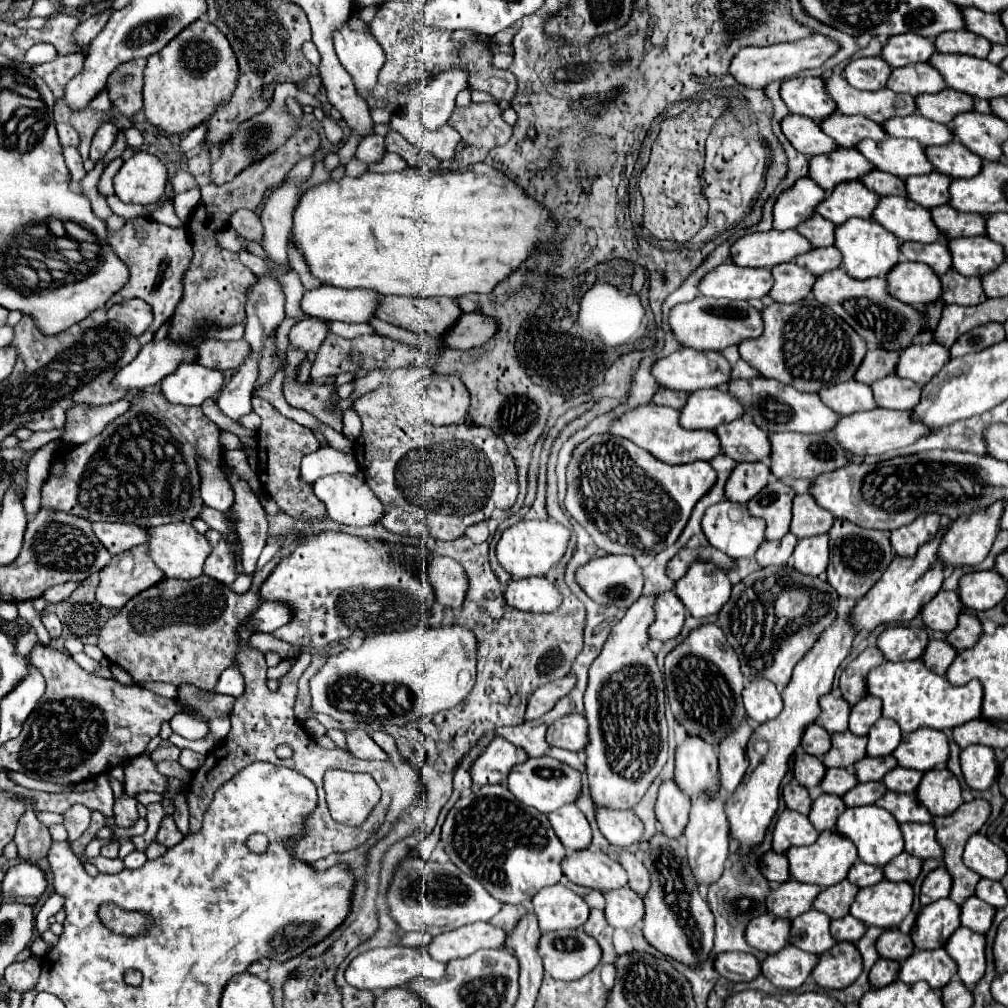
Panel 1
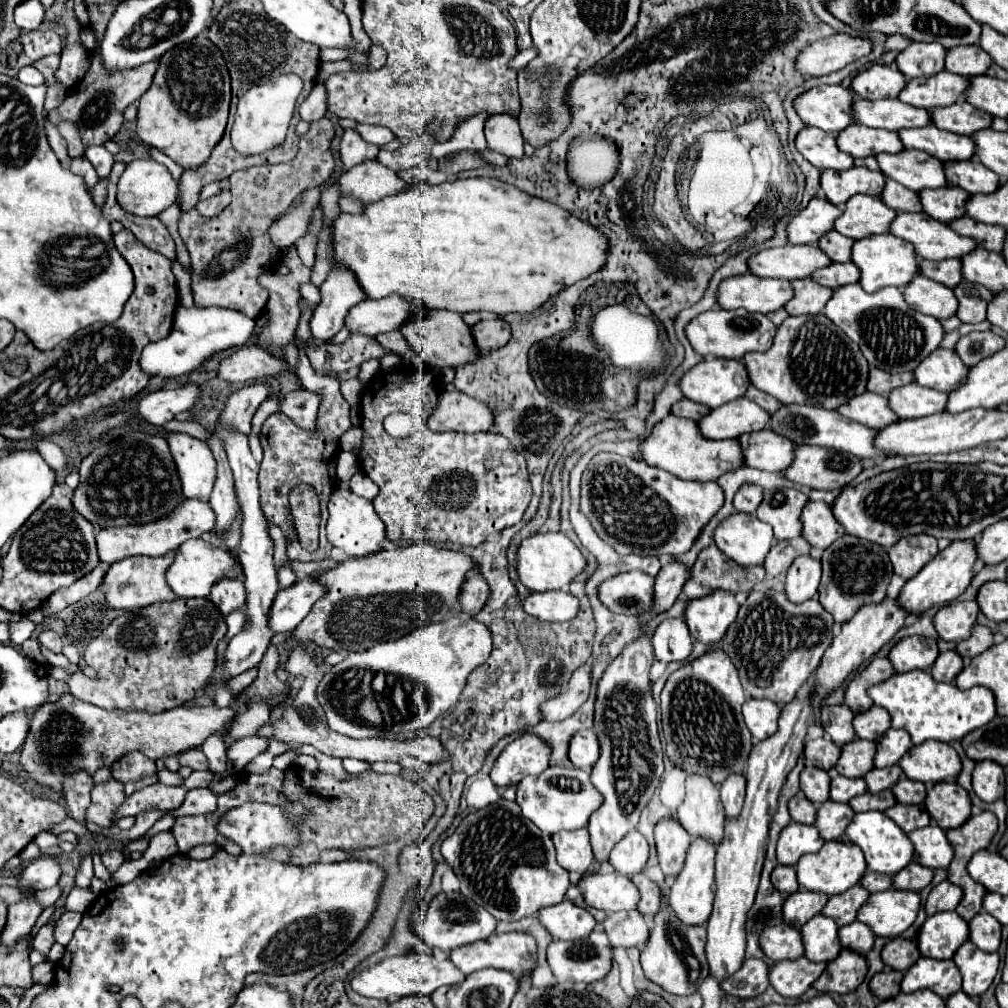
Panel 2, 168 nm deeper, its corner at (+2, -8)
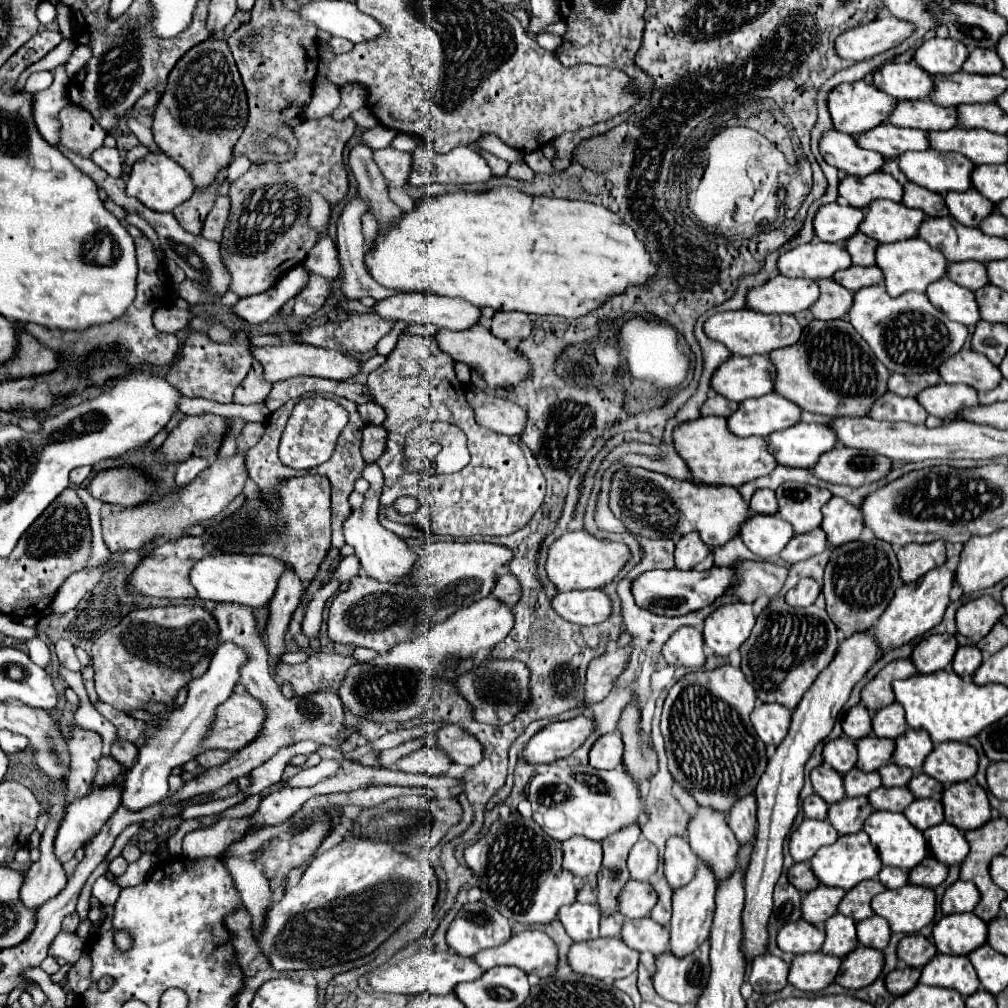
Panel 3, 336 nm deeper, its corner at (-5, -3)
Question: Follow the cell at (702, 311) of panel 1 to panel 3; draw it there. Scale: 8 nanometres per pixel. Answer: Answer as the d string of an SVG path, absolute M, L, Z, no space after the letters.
M744 308L740 312L718 312L712 314L704 322L704 332L710 340L724 344L732 354L738 356L754 356L754 354L768 354L770 350L790 346L798 342L800 338L800 324L794 316L788 314L762 314L750 308Z

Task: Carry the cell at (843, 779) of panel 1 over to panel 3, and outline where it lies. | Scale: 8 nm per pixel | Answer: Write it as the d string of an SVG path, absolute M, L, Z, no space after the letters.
M852 768L846 776L844 776L844 790L846 796L868 796L868 792L880 788L880 774L878 772L862 772L858 768Z

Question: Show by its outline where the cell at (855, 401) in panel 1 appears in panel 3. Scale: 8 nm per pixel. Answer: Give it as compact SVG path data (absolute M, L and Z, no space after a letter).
M886 392L872 404L868 416L874 420L890 420L890 422L910 422L910 424L924 424L926 410L916 402L916 398L900 398L892 392Z

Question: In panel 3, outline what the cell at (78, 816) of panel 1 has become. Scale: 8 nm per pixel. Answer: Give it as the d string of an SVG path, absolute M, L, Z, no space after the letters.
M72 726L72 738L70 738L70 774L66 778L66 790L70 798L82 798L92 792L92 780L96 776L100 750L102 750L102 738L96 732L82 730L78 726Z

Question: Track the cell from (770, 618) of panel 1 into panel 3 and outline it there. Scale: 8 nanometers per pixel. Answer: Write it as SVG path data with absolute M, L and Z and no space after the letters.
M776 596L770 606L758 614L756 626L740 646L740 668L762 702L778 702L794 710L816 676L828 666L836 648L838 632L826 610L818 606L788 608L784 598Z

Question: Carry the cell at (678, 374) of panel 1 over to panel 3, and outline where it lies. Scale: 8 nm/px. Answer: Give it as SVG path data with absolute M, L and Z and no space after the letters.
M730 356L712 374L712 390L726 400L758 398L774 388L776 370L768 356Z

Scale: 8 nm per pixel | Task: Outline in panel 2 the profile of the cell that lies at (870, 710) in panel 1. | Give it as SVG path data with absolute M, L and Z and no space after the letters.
M873 705L869 711L865 711L861 715L855 715L853 727L855 727L857 737L875 741L877 737L881 737L891 727L891 715L889 715L887 709L881 709L881 707Z

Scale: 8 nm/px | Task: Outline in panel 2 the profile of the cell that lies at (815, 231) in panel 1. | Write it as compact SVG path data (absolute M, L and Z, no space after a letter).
M833 231L833 233L827 233L817 245L827 253L827 257L835 263L847 263L851 261L851 247L853 247L855 239L849 239L849 237L843 237L841 233Z

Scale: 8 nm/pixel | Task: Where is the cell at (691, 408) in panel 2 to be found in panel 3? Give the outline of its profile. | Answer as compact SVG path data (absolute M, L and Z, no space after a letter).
M712 394L712 396L708 396L708 400L702 404L700 414L702 414L702 416L724 416L724 418L728 418L736 408L738 408L736 402L730 402L730 400L726 400L726 398L718 396L718 394Z

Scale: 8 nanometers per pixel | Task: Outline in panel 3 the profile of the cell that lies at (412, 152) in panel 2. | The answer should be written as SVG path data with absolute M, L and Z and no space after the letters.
M382 148L374 152L374 160L380 166L384 178L390 186L404 186L412 172L412 152L402 152L396 148Z

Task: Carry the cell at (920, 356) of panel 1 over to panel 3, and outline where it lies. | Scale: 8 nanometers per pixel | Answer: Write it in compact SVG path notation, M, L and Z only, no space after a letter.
M962 348L960 352L956 352L956 356L944 360L944 364L940 364L938 368L938 374L948 384L962 382L976 390L990 390L1002 380L998 366L968 348Z

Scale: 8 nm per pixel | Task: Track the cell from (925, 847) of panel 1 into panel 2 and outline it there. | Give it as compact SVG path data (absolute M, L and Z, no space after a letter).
M929 823L923 829L917 829L909 833L909 839L915 845L915 861L929 867L949 867L953 859L953 847L945 837L945 831L937 823Z

